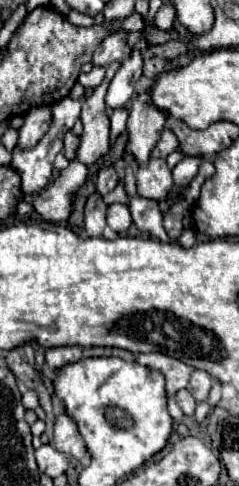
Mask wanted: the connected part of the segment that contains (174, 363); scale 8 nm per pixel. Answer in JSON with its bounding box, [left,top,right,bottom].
[136,353,192,397]

